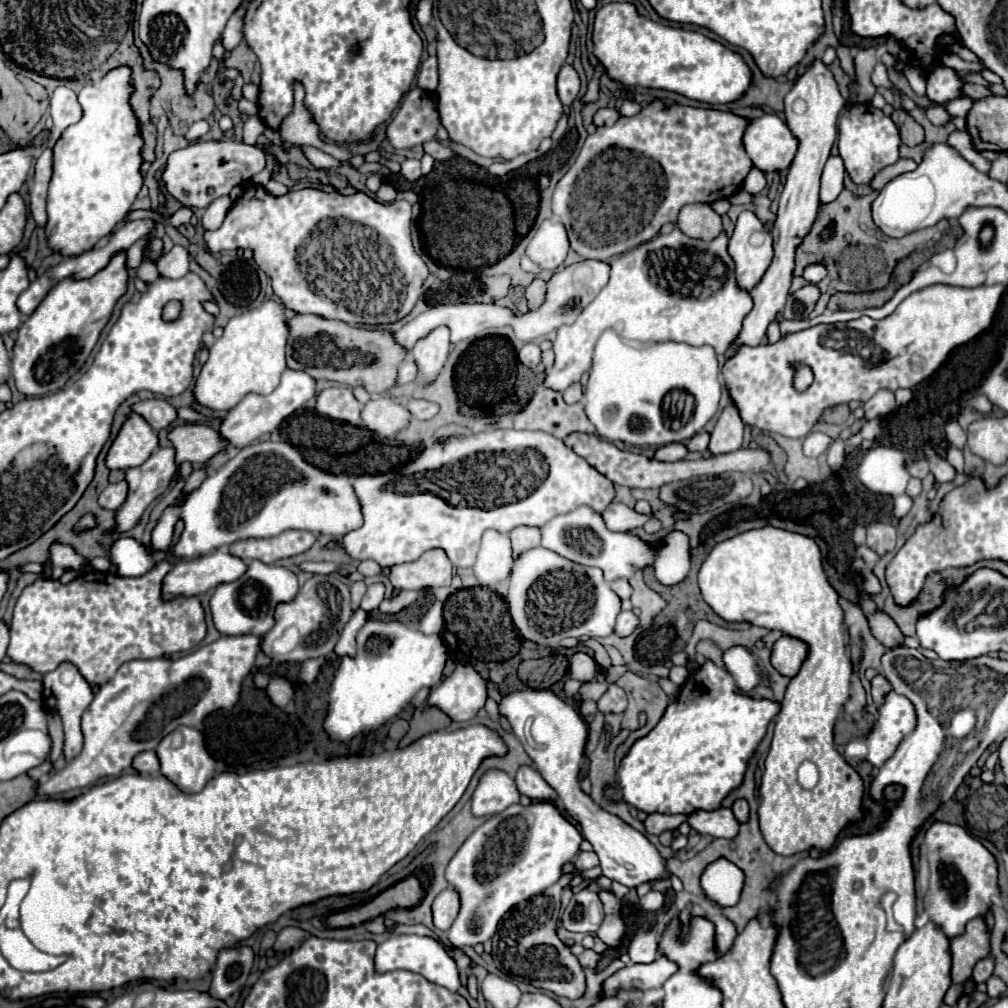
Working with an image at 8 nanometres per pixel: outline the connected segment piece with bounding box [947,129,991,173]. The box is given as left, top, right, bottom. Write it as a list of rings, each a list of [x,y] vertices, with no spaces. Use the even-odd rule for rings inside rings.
[[[956,129],[949,135],[947,143],[977,170],[988,173],[991,162],[974,150],[972,138],[966,131]]]

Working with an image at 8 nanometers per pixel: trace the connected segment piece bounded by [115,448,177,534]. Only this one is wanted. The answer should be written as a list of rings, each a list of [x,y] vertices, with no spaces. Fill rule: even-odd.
[[[159,448],[141,466],[125,470],[129,494],[125,504],[115,514],[119,534],[131,530],[139,522],[143,510],[167,490],[171,478],[175,476],[175,468],[175,450]]]

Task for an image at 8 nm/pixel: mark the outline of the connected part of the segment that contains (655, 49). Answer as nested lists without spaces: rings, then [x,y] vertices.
[[[605,4],[595,14],[593,54],[609,78],[625,86],[663,88],[691,100],[727,104],[737,100],[751,82],[751,70],[743,58],[723,44],[691,30],[657,24],[635,12],[633,4]]]

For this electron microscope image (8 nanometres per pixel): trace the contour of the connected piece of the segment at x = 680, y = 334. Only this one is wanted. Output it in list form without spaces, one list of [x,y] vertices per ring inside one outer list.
[[[679,228],[671,234],[661,234],[617,258],[609,260],[611,278],[609,284],[597,294],[597,298],[579,314],[579,318],[557,330],[557,338],[553,342],[555,364],[547,370],[543,386],[555,392],[567,390],[573,382],[579,382],[583,372],[591,368],[593,346],[603,330],[609,326],[633,326],[633,338],[641,342],[661,342],[675,340],[691,346],[713,346],[717,354],[725,354],[731,344],[737,340],[745,316],[753,308],[753,298],[747,290],[737,286],[735,280],[735,264],[727,252],[727,236],[719,234],[713,242],[693,240],[685,236]]]

